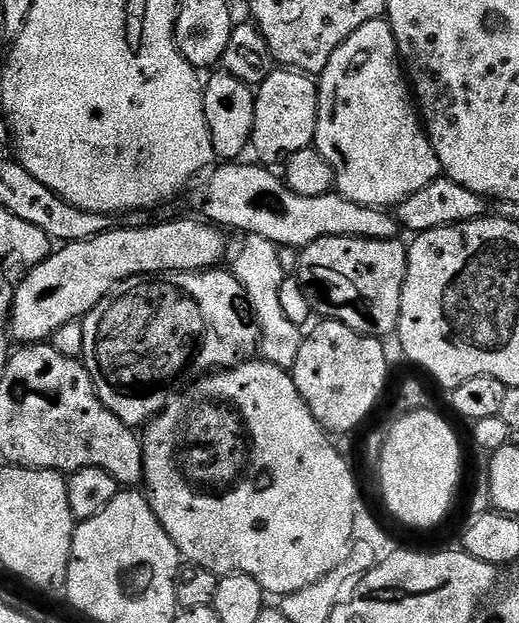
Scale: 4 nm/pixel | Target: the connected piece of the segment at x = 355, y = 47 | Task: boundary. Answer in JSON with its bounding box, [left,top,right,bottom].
[313,17,443,208]

